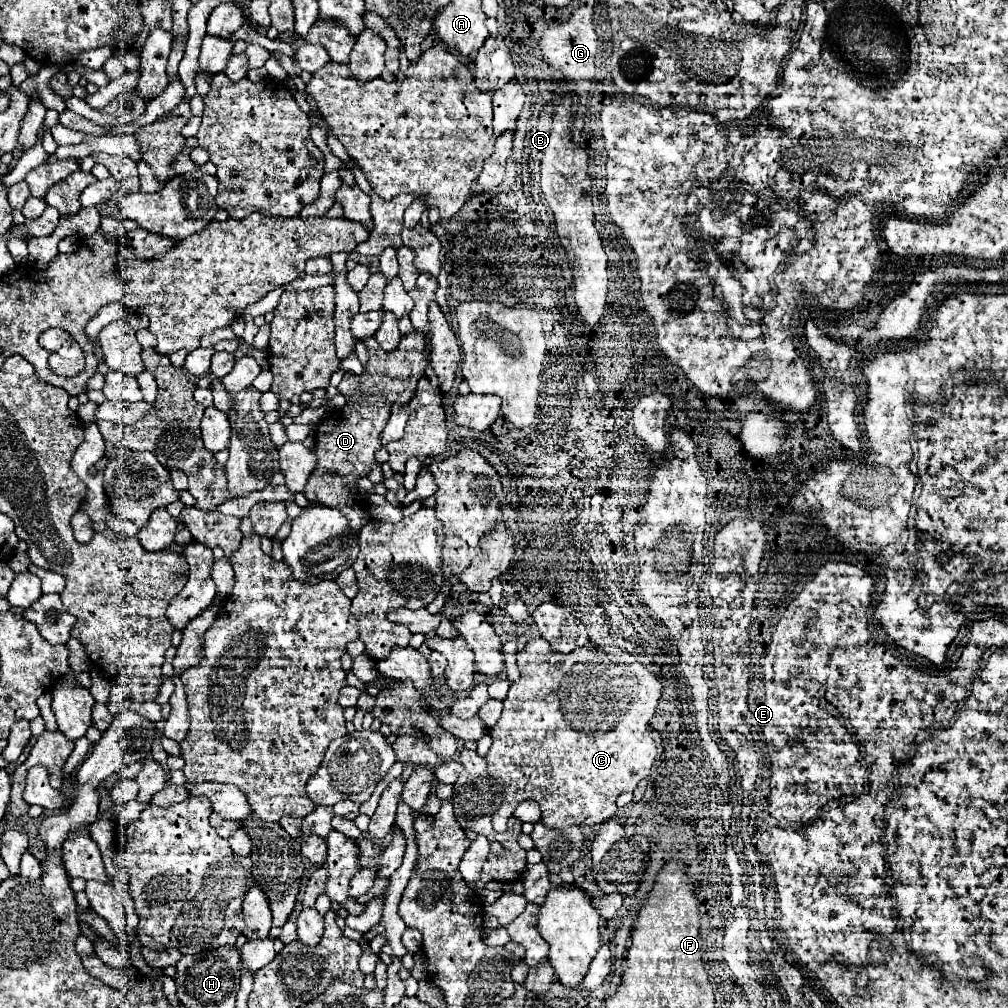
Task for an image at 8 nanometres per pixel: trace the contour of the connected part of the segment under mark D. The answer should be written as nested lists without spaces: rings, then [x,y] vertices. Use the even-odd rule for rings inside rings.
[[[412,331],[402,335],[398,349],[384,351],[374,337],[364,341],[368,347],[368,363],[364,365],[364,373],[344,373],[342,383],[338,385],[340,393],[346,397],[346,405],[342,409],[334,409],[326,413],[324,419],[338,421],[322,421],[316,425],[316,445],[314,451],[318,455],[318,465],[312,471],[304,495],[308,501],[332,507],[342,511],[350,519],[350,527],[358,531],[364,523],[368,523],[364,499],[356,489],[356,481],[366,477],[372,465],[376,463],[374,453],[380,447],[380,433],[390,417],[392,405],[407,405],[416,395],[416,385],[422,377],[426,377],[428,367],[428,335],[424,331]]]

